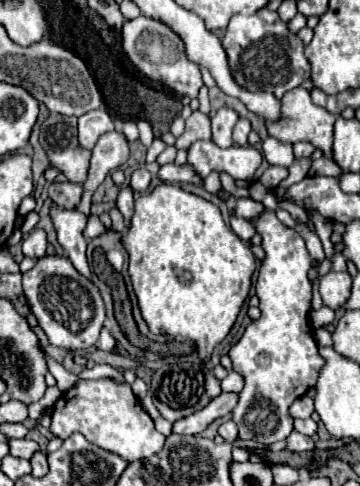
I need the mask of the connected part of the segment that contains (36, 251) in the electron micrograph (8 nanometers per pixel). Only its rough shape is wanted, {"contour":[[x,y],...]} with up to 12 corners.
{"contour":[[34,228],[22,240],[24,256],[46,254],[46,232]]}

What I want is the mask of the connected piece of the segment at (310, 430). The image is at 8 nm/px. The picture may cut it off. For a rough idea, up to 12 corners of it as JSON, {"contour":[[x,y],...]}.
{"contour":[[312,418],[294,420],[294,430],[306,436],[316,434]]}

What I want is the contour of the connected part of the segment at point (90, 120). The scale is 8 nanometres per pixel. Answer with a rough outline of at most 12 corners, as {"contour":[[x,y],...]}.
{"contour":[[106,108],[78,118],[78,142],[92,150],[102,134],[114,130]]}

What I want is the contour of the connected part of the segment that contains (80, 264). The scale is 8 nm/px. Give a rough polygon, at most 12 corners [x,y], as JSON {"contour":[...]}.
{"contour":[[52,206],[58,242],[82,276],[90,278],[86,216]]}

